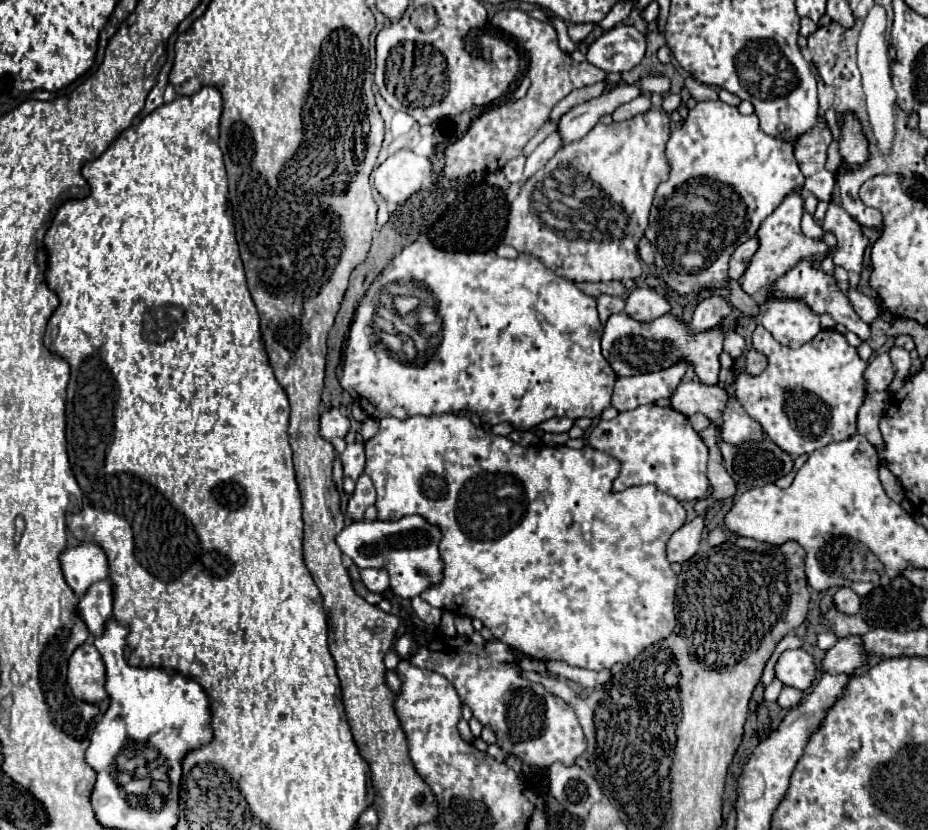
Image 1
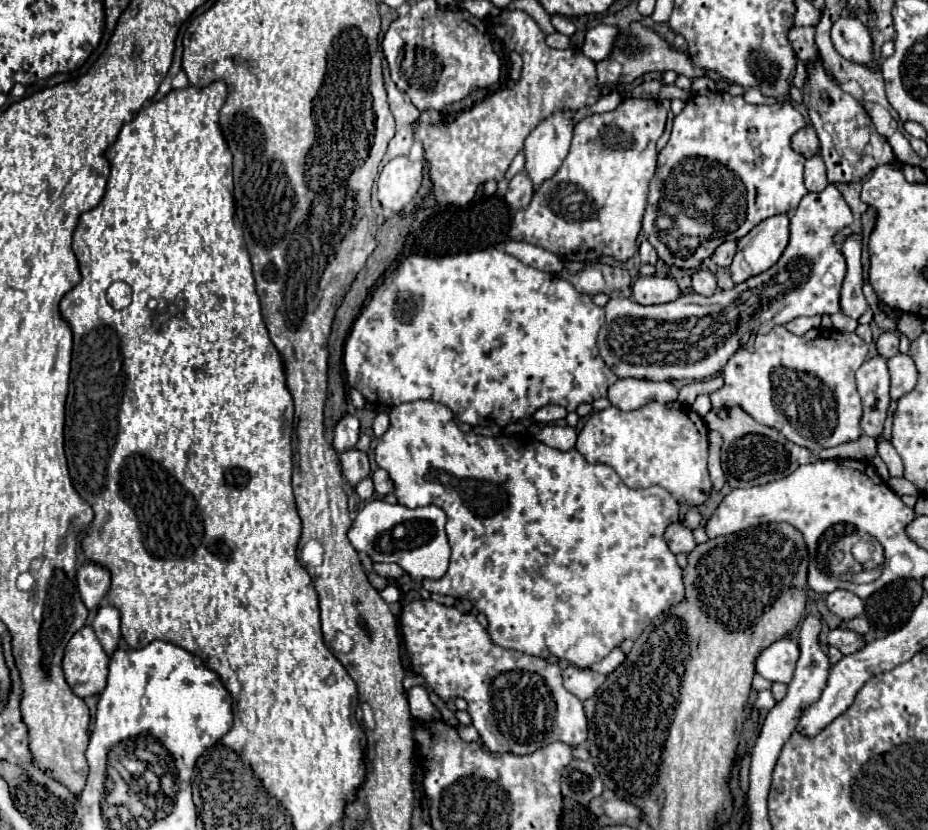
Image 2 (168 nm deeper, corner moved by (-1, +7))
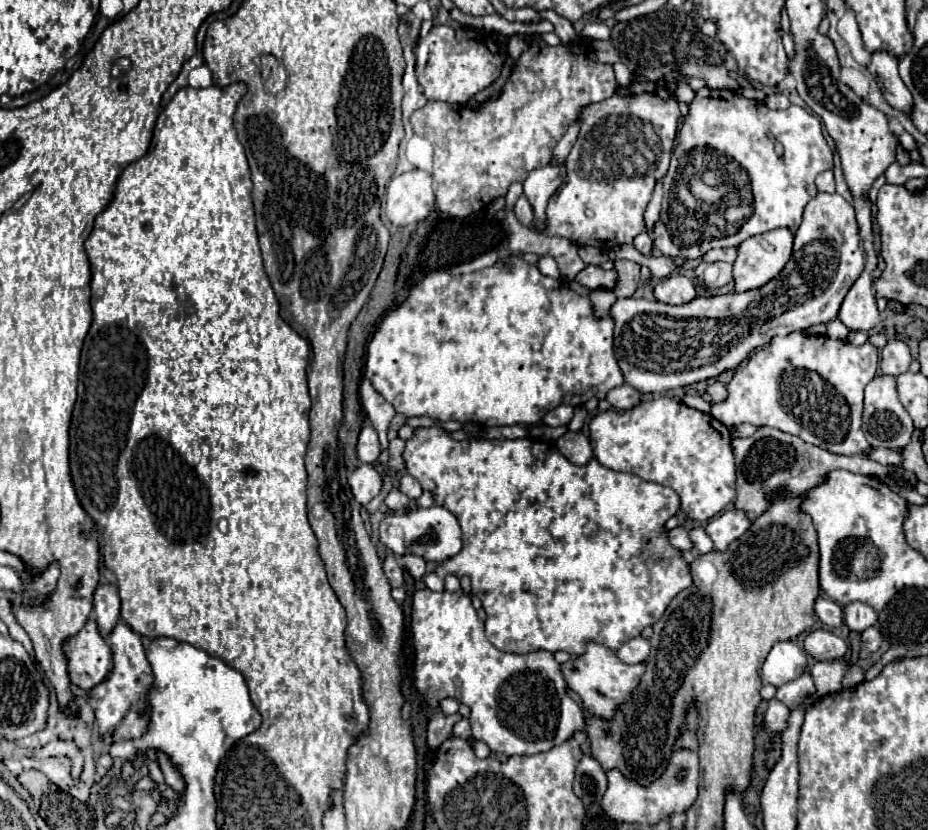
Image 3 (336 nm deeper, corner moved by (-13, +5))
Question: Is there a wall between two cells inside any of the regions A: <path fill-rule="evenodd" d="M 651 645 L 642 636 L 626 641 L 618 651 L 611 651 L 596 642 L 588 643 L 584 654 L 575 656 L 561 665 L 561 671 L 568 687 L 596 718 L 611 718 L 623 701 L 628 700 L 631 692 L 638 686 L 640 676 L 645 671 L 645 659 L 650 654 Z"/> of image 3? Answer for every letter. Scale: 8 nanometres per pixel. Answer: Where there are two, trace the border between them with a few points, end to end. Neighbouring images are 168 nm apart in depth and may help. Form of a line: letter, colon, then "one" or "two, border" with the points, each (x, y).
A: two, border (615, 652), (627, 664), (644, 662)

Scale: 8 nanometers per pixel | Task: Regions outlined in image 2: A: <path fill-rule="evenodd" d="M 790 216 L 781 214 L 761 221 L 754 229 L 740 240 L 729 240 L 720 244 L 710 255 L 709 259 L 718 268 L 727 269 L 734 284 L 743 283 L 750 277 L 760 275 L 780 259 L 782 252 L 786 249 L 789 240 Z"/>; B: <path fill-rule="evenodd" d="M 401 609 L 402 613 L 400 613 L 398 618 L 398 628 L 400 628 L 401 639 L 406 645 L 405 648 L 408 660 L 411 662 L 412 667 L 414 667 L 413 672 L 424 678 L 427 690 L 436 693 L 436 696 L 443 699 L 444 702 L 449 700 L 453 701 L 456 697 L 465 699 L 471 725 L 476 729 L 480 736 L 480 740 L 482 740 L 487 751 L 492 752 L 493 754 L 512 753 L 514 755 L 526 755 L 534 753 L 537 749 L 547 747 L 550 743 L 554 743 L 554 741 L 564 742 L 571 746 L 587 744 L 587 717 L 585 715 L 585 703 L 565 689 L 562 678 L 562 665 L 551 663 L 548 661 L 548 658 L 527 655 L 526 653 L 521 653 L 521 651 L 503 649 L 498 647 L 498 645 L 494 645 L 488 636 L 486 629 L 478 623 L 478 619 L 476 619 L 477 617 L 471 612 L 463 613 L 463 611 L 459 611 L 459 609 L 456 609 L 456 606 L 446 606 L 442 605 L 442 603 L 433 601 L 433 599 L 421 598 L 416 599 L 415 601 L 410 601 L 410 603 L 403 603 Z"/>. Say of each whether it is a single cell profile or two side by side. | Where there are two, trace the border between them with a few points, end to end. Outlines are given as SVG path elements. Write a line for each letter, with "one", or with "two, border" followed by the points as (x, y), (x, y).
A: two, border (737, 240), (732, 254), (728, 268)
B: one

